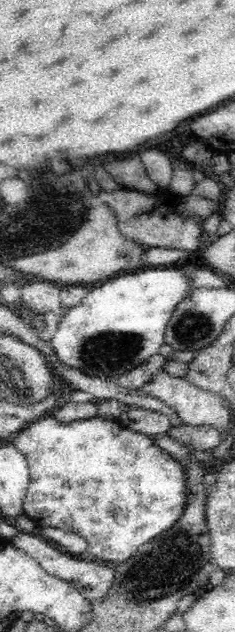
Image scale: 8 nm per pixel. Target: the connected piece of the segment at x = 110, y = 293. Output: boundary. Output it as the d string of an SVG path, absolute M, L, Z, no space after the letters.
M144 268L136 270L136 274L120 274L114 280L100 284L90 290L90 294L66 312L66 316L58 324L58 332L52 336L50 344L58 356L62 366L78 370L90 378L122 378L126 372L148 364L154 356L158 356L158 348L166 344L166 324L170 316L174 316L176 306L190 296L194 290L190 286L190 270L182 268Z

